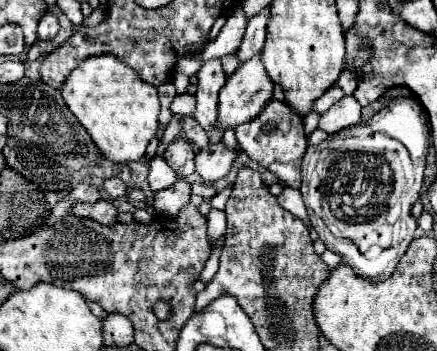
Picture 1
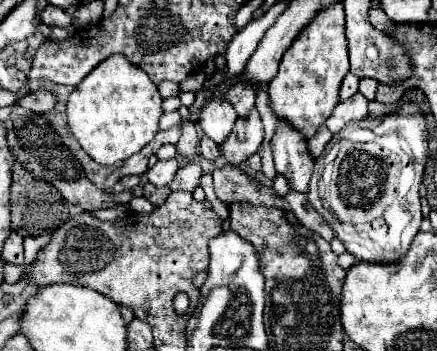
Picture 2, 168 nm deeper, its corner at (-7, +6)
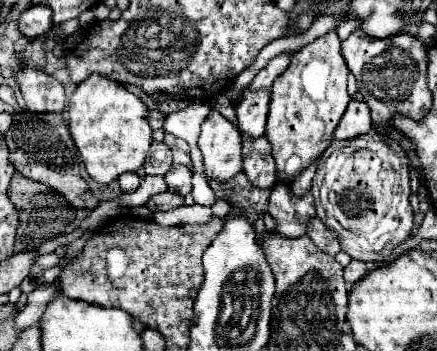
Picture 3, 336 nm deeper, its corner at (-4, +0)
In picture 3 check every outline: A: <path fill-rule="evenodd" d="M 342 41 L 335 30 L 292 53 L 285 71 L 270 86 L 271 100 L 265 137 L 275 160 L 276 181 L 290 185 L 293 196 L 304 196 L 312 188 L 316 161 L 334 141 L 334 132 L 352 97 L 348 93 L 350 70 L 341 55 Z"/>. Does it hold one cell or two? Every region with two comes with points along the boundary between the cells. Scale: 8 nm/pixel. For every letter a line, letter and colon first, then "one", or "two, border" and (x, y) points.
A: two, border (314, 162), (311, 162), (290, 184)

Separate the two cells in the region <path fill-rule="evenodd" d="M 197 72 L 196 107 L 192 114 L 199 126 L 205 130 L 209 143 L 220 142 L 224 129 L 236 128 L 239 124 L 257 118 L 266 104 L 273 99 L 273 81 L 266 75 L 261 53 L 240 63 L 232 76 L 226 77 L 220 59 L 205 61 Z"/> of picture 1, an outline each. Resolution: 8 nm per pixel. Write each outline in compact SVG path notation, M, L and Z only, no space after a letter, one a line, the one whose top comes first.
M261 53L249 57L249 60L240 63L232 76L227 77L225 85L219 91L218 96L218 117L217 127L226 129L236 128L239 124L249 122L257 118L266 104L273 99L273 81L266 75L266 70L262 62Z
M212 58L205 61L197 72L196 107L192 114L199 126L205 130L209 143L220 142L223 138L224 129L217 127L218 96L219 91L225 85L227 77L223 73L220 59Z

